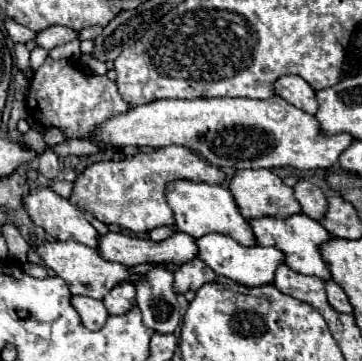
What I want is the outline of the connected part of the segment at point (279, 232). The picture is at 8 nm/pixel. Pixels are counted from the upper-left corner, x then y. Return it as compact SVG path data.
M297 213L297 215L291 215L291 217L255 217L255 219L249 219L249 227L257 239L257 245L271 245L271 247L277 247L279 251L283 251L285 259L283 263L287 267L291 267L293 271L301 273L301 275L315 275L315 277L321 277L321 279L329 279L329 269L325 267L323 259L321 259L321 253L319 253L319 245L327 239L331 239L331 235L321 227L319 221L315 219L309 219L307 215L303 213Z

